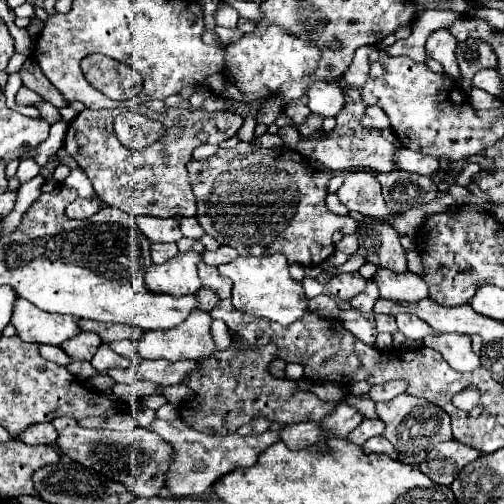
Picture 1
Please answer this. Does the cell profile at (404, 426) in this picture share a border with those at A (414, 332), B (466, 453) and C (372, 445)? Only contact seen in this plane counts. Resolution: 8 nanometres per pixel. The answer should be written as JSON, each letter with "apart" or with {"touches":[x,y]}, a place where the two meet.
{"A":"apart","B":{"touches":[431,449]},"C":{"touches":[391,445]}}

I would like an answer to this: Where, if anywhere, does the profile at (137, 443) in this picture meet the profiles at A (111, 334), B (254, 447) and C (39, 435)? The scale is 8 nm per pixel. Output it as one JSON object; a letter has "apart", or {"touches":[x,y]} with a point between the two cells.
{"A":"apart","B":{"touches":[172,455]},"C":{"touches":[55,431]}}

